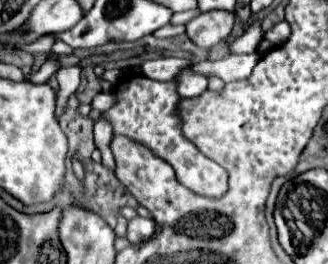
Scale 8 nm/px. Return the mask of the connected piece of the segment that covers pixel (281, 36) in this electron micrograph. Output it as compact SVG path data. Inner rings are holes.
M283 20L270 28L270 30L264 34L264 38L270 40L273 45L280 45L288 40L290 34L290 25L286 20Z

